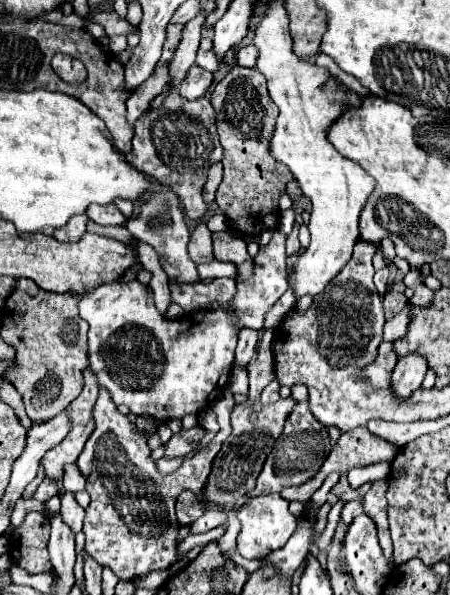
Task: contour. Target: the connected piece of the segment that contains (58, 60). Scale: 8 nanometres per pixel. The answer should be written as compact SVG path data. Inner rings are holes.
M56 53L52 59L52 69L60 75L60 79L64 79L66 83L82 83L86 79L86 67L82 61L70 57L70 55L62 55Z

